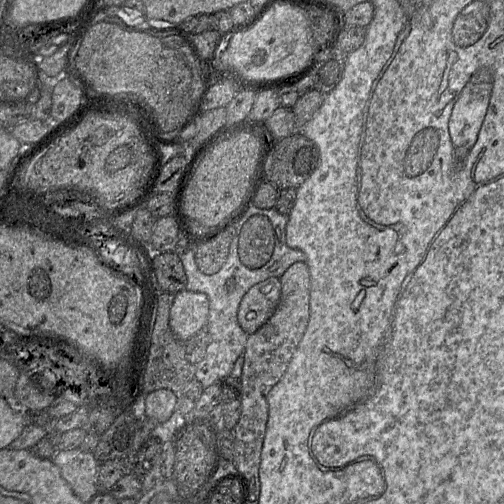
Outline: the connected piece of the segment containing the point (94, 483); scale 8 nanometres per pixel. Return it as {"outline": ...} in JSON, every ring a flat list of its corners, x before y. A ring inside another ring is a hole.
{"outline":[[79,448,57,450,51,460,82,502,89,503,100,491,98,482,100,463,95,459,93,452,85,452]]}

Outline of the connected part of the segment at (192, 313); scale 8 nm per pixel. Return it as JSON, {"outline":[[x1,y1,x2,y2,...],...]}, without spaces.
{"outline":[[183,289,174,295,169,312,170,329,180,342,185,342,206,328,208,314,208,296]]}

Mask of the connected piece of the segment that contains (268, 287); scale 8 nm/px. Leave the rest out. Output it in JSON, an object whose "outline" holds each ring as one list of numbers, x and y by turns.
{"outline":[[270,277,252,286,243,296,237,320,248,334,255,333,273,315,281,297,281,283,277,277]]}

